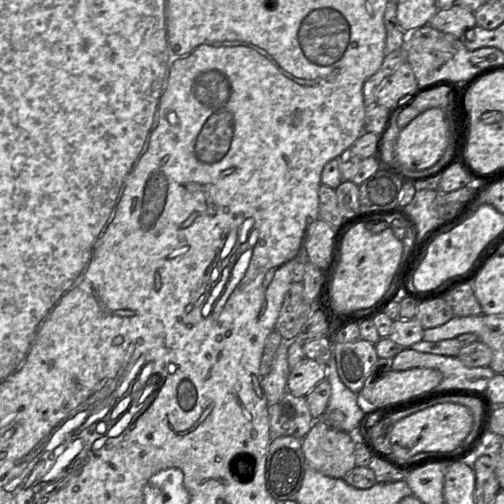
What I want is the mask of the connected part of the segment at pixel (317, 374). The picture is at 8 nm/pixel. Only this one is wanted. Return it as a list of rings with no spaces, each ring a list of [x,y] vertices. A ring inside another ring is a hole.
[[[304,358],[290,370],[287,391],[294,396],[306,396],[319,382],[327,377],[327,365],[310,358]]]

